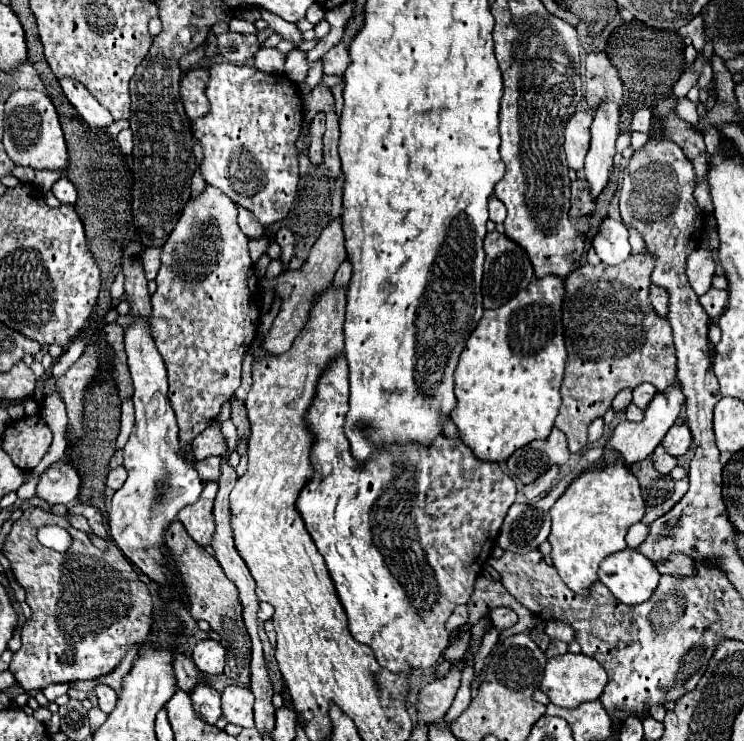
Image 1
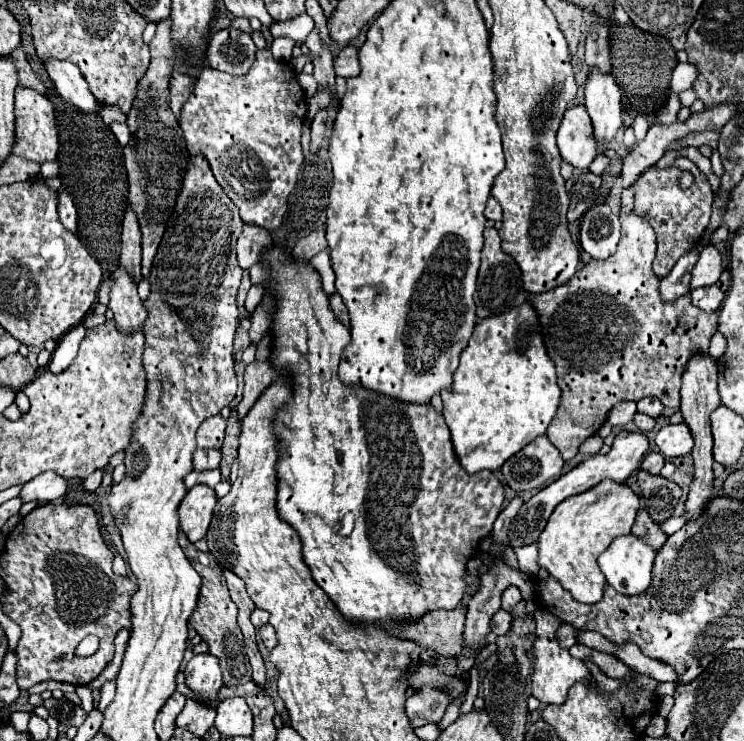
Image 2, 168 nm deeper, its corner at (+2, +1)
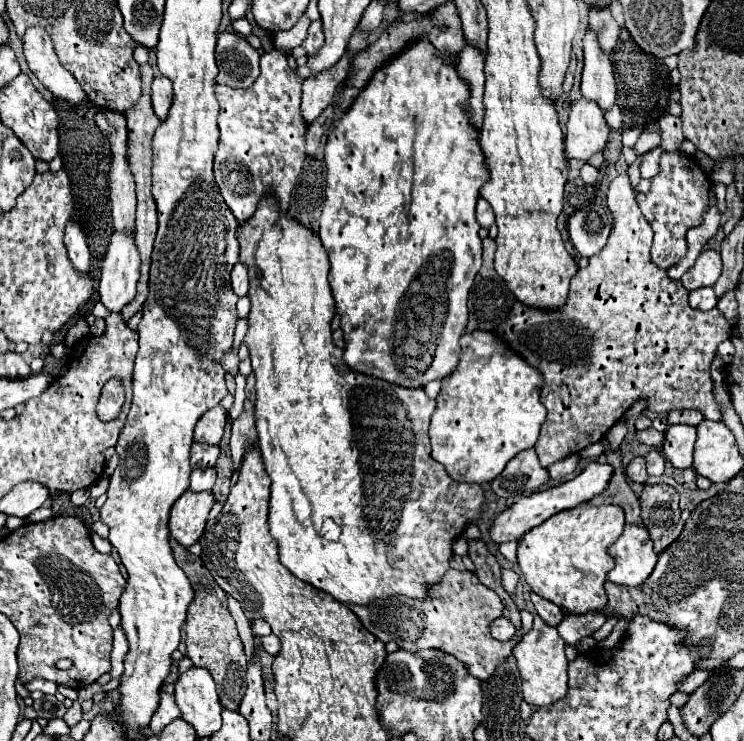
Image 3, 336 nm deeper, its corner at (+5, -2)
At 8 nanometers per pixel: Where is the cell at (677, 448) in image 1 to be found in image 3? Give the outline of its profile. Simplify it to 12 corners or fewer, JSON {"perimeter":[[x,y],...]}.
{"perimeter":[[670,425],[662,453],[676,469],[692,465],[696,427]]}

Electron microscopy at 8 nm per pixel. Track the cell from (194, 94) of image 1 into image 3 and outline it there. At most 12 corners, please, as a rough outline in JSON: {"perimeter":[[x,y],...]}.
{"perimeter":[[154,73],[152,109],[160,121],[172,105],[172,83]]}

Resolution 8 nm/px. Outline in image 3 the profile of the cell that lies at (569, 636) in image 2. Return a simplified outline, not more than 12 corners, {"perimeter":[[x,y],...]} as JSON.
{"perimeter":[[602,611],[568,615],[558,625],[566,643],[598,631],[606,623]]}

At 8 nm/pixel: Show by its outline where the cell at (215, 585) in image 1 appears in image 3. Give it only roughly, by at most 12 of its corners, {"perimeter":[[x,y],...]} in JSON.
{"perimeter":[[170,547],[190,577],[186,657],[216,681],[224,709],[238,711],[246,655],[226,593],[202,559]]}

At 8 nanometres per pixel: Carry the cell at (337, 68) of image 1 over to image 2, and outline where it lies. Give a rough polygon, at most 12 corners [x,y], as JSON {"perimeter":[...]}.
{"perimeter":[[345,46],[333,60],[337,76],[359,74],[357,48]]}

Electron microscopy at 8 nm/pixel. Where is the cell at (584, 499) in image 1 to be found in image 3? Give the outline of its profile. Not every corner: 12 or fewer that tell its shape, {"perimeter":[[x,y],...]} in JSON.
{"perimeter":[[584,503],[520,541],[536,595],[604,609],[624,511]]}

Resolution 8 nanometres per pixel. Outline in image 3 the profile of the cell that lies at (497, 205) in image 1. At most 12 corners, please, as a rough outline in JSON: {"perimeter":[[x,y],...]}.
{"perimeter":[[478,199],[476,219],[482,227],[494,225],[488,201]]}

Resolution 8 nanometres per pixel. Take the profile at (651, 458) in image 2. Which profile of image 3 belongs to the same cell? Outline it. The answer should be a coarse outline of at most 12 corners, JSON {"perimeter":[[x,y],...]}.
{"perimeter":[[644,457],[628,463],[626,475],[630,481],[644,483],[648,479]]}

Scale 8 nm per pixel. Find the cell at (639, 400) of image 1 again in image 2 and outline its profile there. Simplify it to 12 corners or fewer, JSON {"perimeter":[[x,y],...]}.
{"perimeter":[[643,398],[637,410],[657,418],[665,406],[657,398]]}

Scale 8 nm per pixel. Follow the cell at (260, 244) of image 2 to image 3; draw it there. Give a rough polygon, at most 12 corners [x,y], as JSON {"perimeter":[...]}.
{"perimeter":[[232,269],[230,285],[238,297],[248,295],[248,271]]}

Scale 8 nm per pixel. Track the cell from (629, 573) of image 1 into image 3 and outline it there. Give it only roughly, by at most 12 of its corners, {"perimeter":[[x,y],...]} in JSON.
{"perimeter":[[628,523],[608,547],[608,579],[644,583],[658,561],[648,529]]}

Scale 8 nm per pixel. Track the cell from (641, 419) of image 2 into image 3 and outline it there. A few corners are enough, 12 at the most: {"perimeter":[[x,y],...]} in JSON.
{"perimeter":[[656,429],[638,431],[638,439],[650,447],[662,447],[664,435]]}

